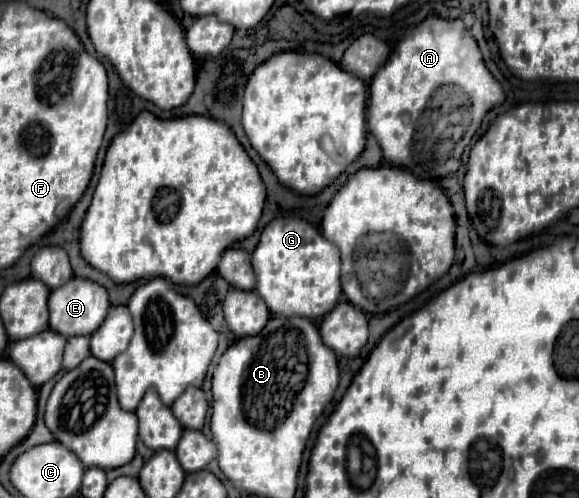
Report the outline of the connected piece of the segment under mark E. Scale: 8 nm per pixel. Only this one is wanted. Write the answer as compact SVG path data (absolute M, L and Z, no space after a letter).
M73 278L61 288L53 290L49 296L49 328L59 332L65 338L71 336L91 336L99 324L103 324L105 316L109 310L109 298L103 286L91 282L91 280L81 280Z

